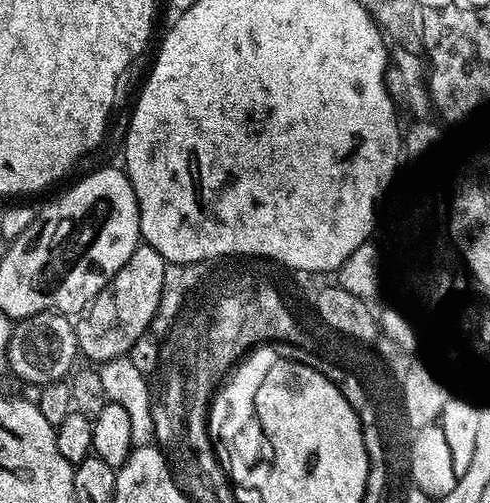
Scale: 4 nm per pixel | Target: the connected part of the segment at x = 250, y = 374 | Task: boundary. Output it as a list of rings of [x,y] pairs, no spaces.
[[[255,347],[236,364],[211,398],[207,414],[207,431],[213,442],[223,444],[224,453],[222,451],[221,461],[224,466],[229,467],[232,482],[243,483],[243,431],[257,420],[258,388],[262,386],[262,380],[266,379],[267,373],[275,369],[275,365],[288,365],[291,360],[290,356],[278,353],[275,347]]]

